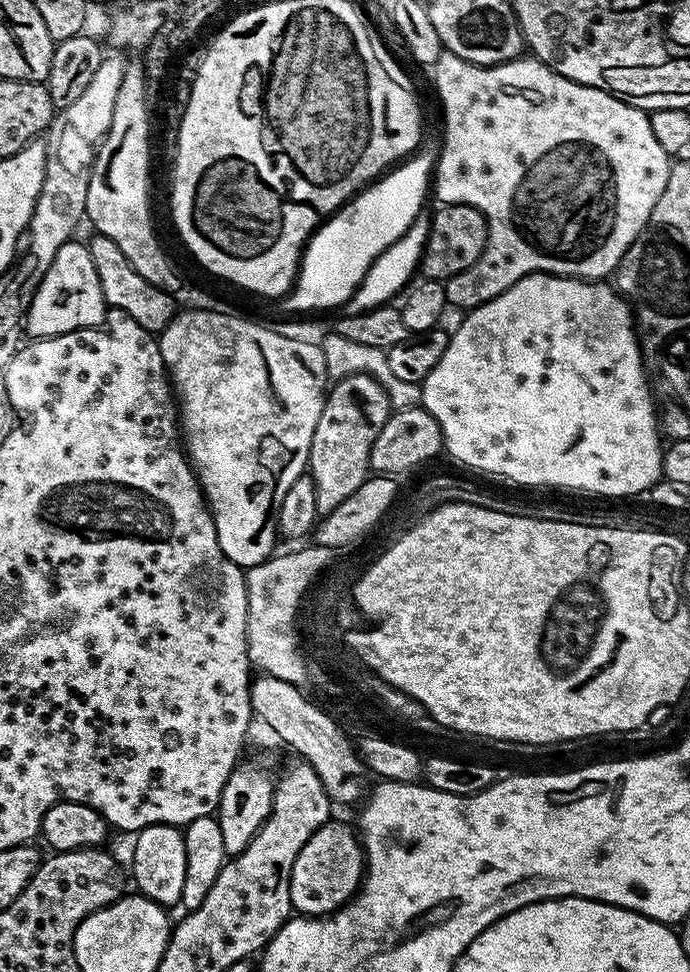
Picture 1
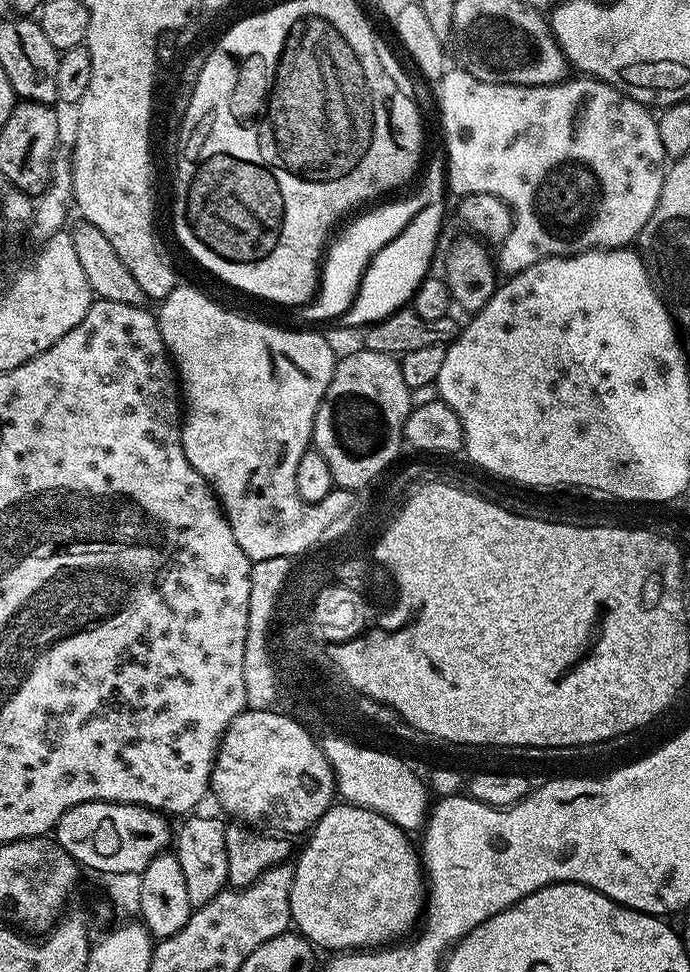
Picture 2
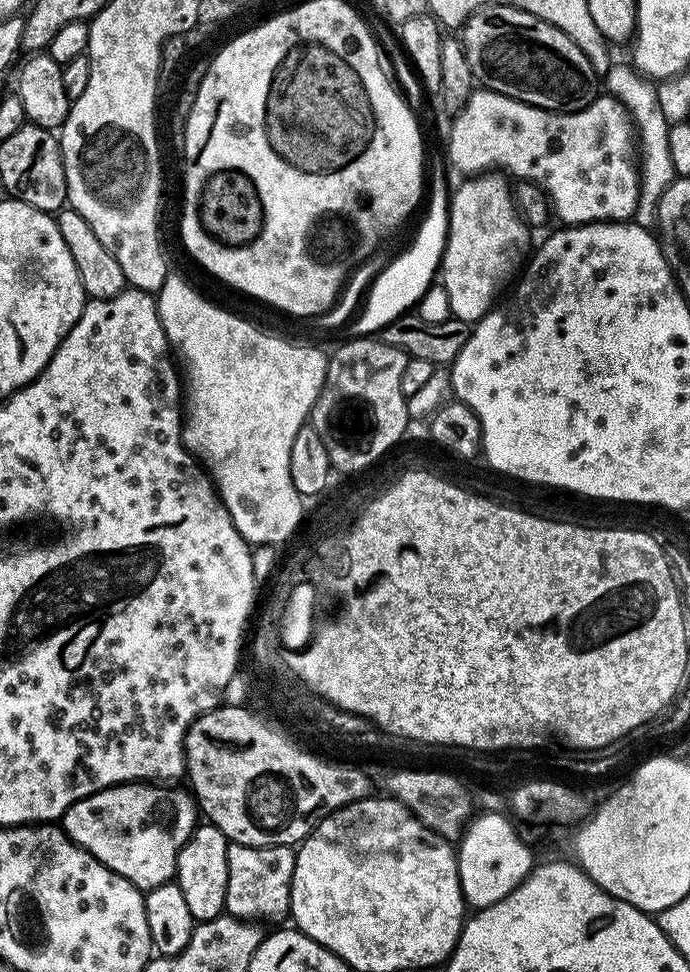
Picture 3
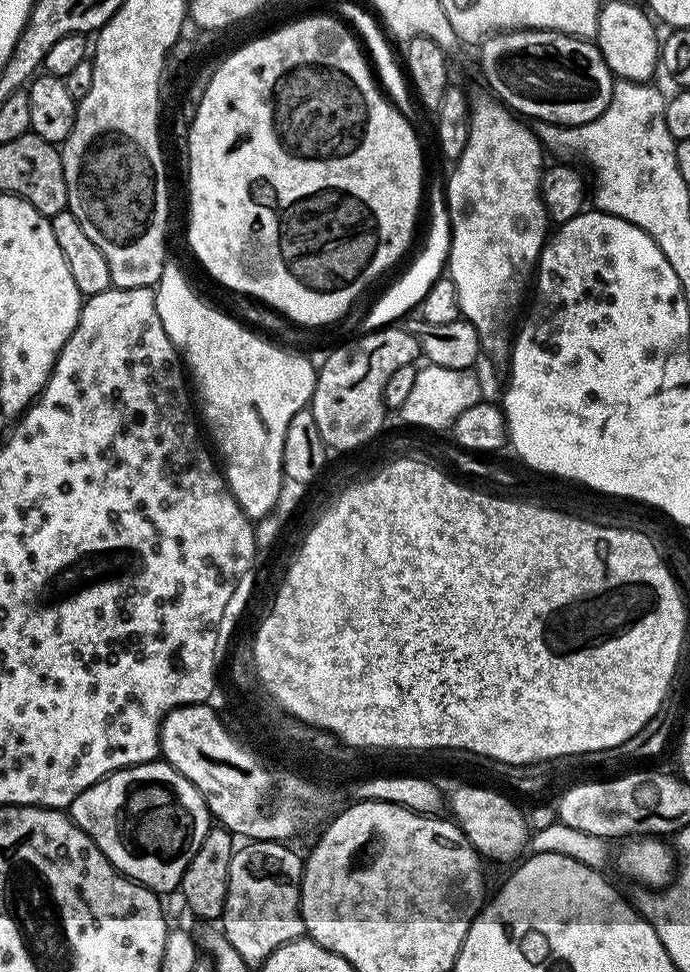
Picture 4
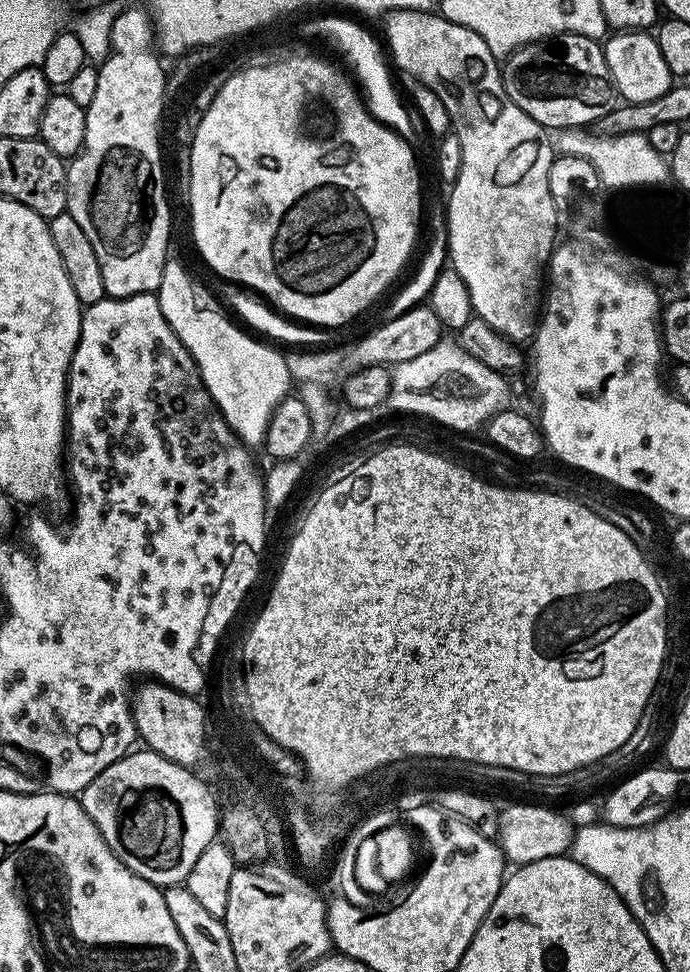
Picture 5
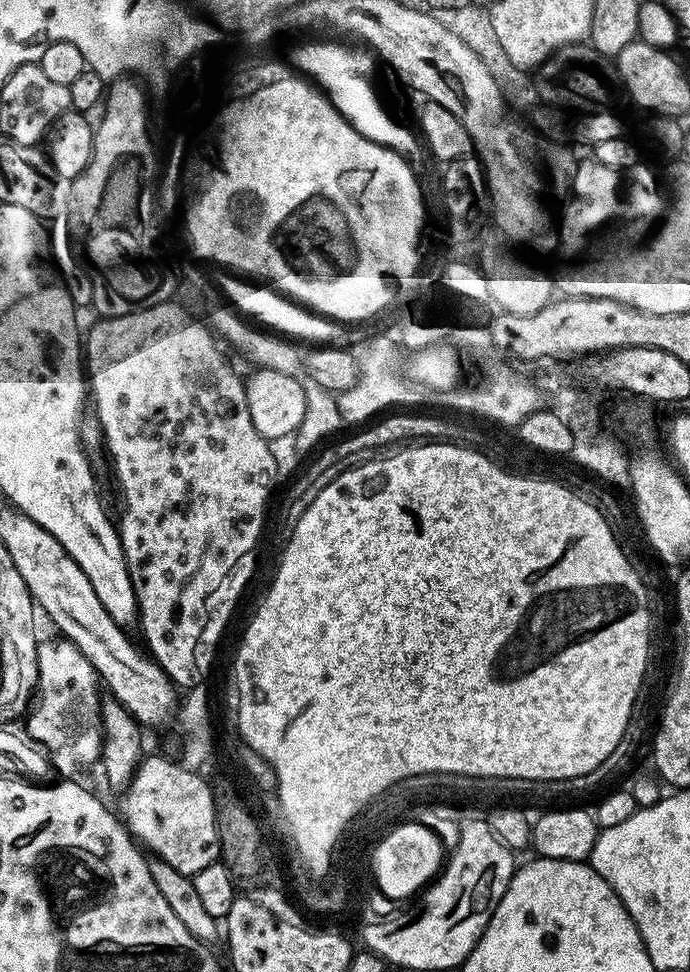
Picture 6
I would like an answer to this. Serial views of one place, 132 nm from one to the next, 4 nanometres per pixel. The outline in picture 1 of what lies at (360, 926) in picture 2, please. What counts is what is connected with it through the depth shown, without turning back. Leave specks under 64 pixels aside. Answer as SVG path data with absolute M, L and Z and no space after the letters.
M336 818L329 819L298 850L290 874L290 898L293 909L306 916L327 916L343 908L359 893L366 871L366 857L357 829L348 824L339 824Z

